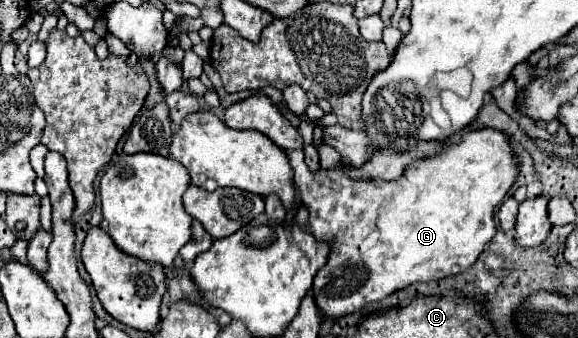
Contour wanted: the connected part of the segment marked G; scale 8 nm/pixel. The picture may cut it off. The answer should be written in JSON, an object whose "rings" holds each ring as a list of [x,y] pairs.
{"rings":[[[479,129],[479,131],[469,131],[463,135],[463,141],[459,145],[449,145],[445,151],[441,151],[439,155],[431,157],[431,159],[421,159],[421,161],[415,161],[411,163],[407,169],[405,169],[405,175],[397,181],[383,181],[383,179],[367,179],[367,181],[359,181],[359,179],[351,179],[345,175],[345,169],[321,169],[319,173],[311,173],[309,167],[305,165],[303,161],[303,151],[301,149],[295,149],[293,153],[287,151],[287,157],[289,157],[289,163],[293,167],[293,173],[295,173],[295,183],[297,183],[297,189],[299,189],[299,195],[301,195],[301,203],[309,209],[309,227],[311,227],[311,233],[317,241],[321,243],[327,243],[331,247],[329,251],[329,259],[327,263],[317,271],[315,279],[313,279],[313,299],[315,299],[315,305],[319,309],[319,315],[321,319],[341,319],[345,315],[351,315],[351,313],[357,313],[361,311],[361,307],[365,307],[367,303],[373,303],[373,301],[379,301],[411,283],[417,283],[417,281],[433,281],[433,279],[441,279],[441,277],[449,277],[449,275],[457,275],[461,271],[465,271],[469,265],[473,265],[473,261],[479,257],[479,253],[483,251],[483,247],[493,239],[495,235],[495,221],[493,221],[493,215],[495,215],[495,207],[503,201],[505,193],[509,191],[509,187],[513,185],[515,177],[517,177],[517,163],[513,159],[513,153],[511,153],[511,145],[509,145],[509,139],[505,133],[501,133],[499,129]]]}

